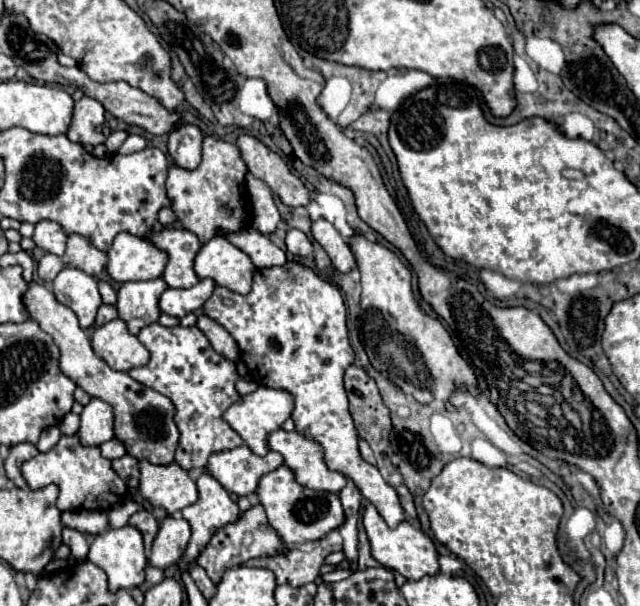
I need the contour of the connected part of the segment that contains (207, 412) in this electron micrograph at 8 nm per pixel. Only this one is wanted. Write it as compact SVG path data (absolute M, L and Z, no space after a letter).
M155 322L145 326L137 338L149 350L151 360L141 368L129 370L129 376L161 392L175 404L177 408L175 422L181 430L175 462L185 470L205 468L207 458L213 452L223 452L241 446L243 442L241 438L237 438L237 432L221 418L223 410L227 410L239 398L235 390L235 382L239 380L235 364L217 354L211 348L209 340L203 336L203 332L199 332L199 328L195 326L165 328Z

